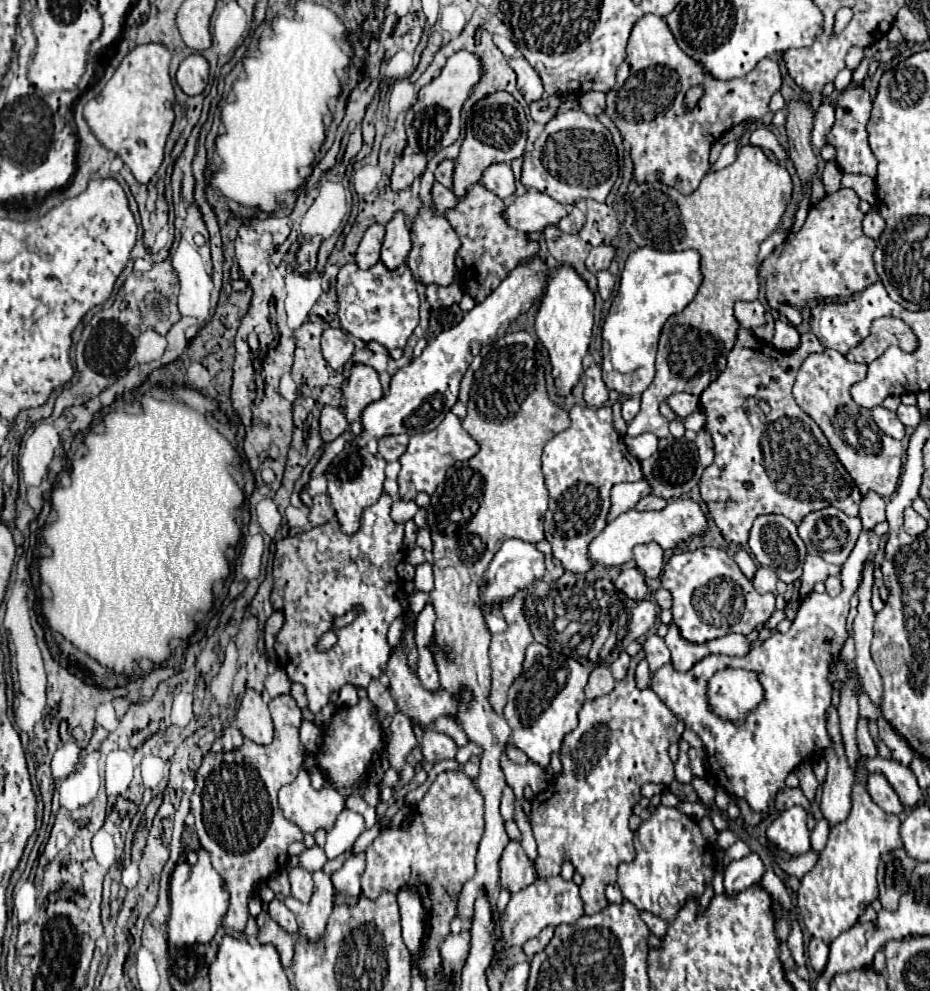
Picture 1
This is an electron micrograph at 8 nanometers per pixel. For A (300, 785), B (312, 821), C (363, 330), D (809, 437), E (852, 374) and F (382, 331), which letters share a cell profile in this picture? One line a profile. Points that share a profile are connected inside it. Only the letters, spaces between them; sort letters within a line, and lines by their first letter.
A B
C F
D
E

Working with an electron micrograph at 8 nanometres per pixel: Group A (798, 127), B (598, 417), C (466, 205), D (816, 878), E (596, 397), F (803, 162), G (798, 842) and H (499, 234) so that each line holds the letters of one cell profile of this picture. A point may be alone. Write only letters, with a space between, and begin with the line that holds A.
A F
B
C H
D
E
G

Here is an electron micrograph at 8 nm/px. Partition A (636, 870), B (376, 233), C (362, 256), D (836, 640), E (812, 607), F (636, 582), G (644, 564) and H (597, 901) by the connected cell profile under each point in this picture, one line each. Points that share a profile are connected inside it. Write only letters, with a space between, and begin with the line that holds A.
A
B C
D E
F
G
H

